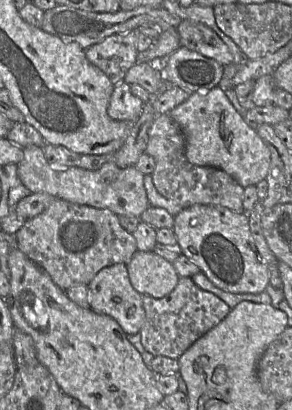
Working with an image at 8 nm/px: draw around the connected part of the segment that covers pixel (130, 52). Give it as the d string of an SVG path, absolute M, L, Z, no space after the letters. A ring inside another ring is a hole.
M137 30L126 34L114 34L85 50L87 59L118 85L127 71L137 62Z

